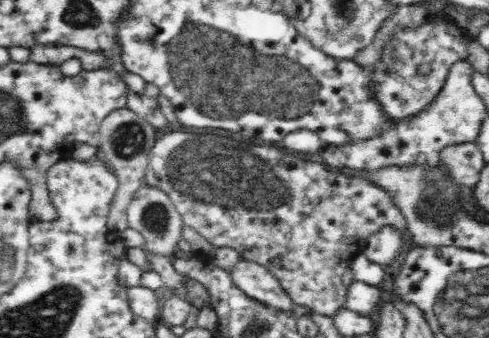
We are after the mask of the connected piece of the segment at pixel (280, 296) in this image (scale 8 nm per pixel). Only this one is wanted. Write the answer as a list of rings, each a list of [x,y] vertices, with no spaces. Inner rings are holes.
[[[242,258],[233,266],[230,274],[235,279],[235,285],[248,296],[285,313],[295,309],[292,297],[267,267]]]

